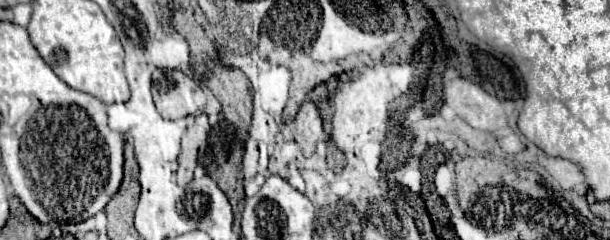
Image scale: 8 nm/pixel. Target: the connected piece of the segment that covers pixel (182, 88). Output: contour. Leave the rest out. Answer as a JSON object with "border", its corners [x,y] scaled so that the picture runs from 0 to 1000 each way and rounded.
{"border":[[[257,288],[251,304],[251,429],[267,496],[300,496],[336,446],[336,396],[303,304]]]}

